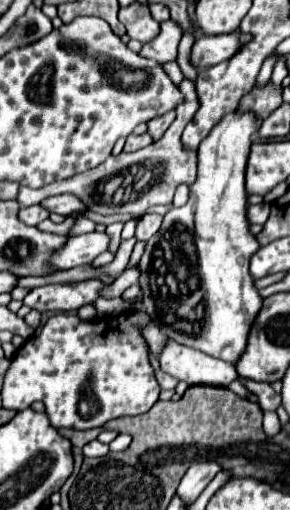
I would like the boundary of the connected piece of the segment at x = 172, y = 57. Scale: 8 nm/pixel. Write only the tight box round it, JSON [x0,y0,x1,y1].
[140,19,182,65]

